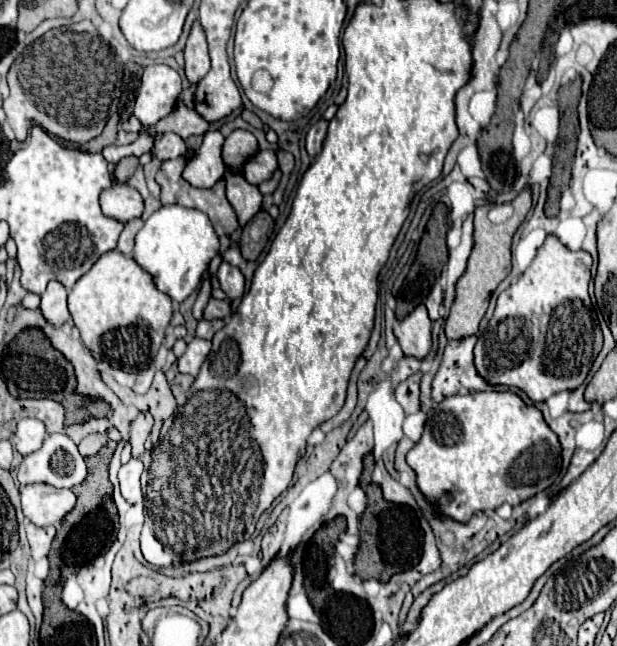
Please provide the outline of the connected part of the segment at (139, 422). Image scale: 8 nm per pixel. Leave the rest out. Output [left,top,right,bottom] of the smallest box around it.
[129,414,153,459]

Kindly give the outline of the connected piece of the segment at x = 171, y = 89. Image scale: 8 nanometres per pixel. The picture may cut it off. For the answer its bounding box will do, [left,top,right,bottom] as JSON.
[133,64,181,124]

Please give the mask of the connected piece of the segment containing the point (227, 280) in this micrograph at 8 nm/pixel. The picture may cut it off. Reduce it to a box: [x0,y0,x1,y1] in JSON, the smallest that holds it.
[217,262,245,300]

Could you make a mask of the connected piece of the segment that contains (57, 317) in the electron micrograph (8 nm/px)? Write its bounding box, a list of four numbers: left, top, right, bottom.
[41,280,71,328]

